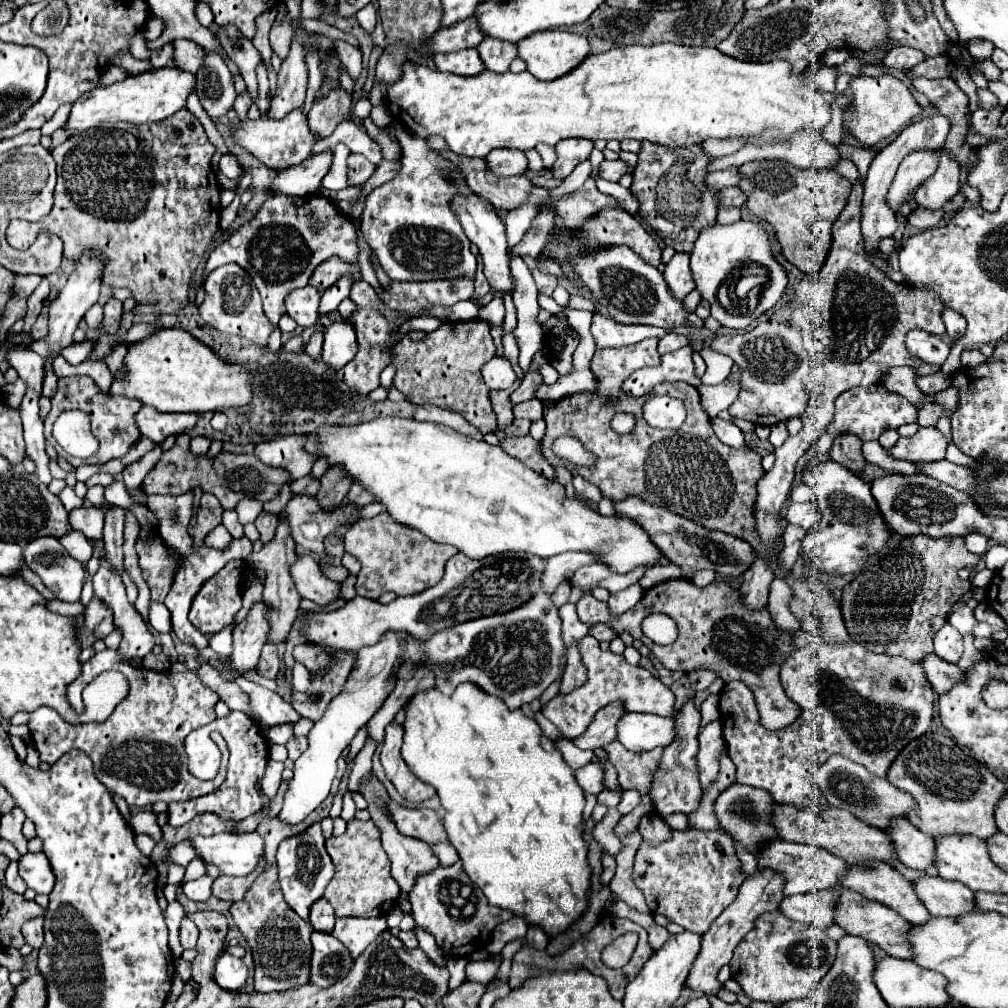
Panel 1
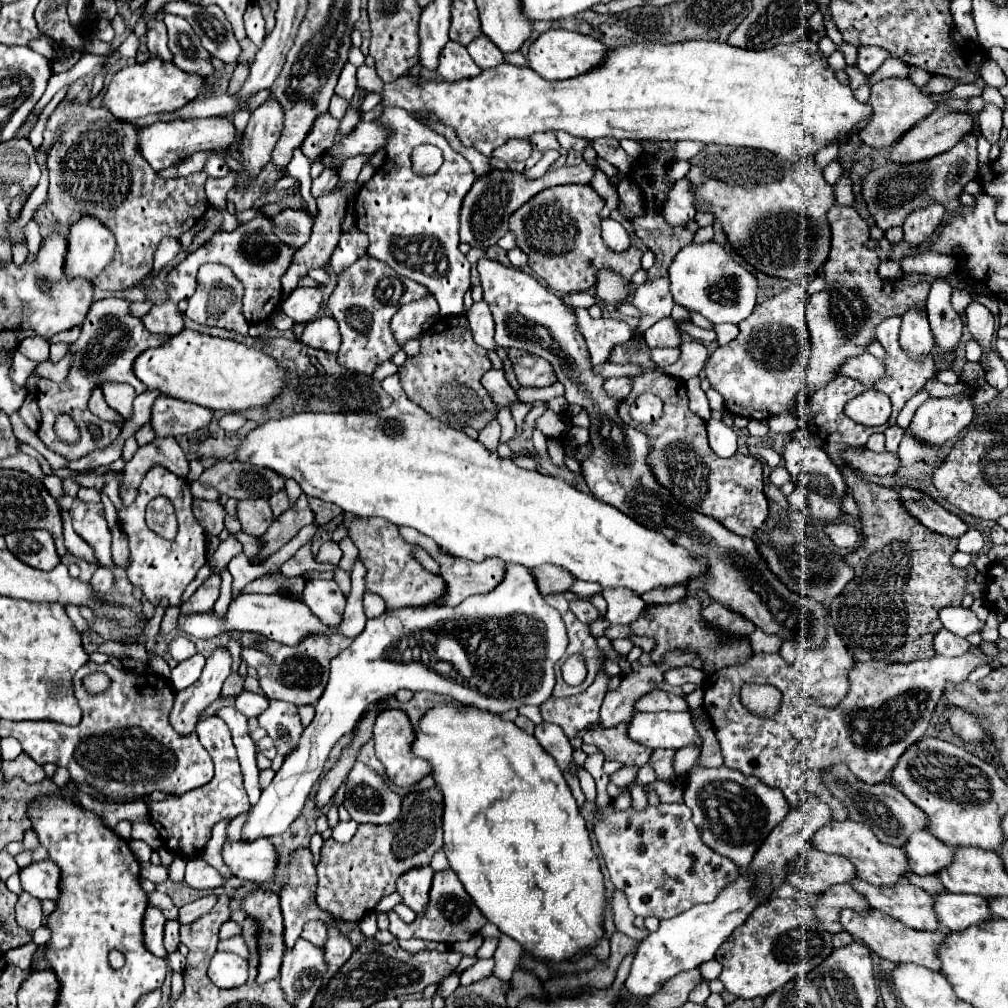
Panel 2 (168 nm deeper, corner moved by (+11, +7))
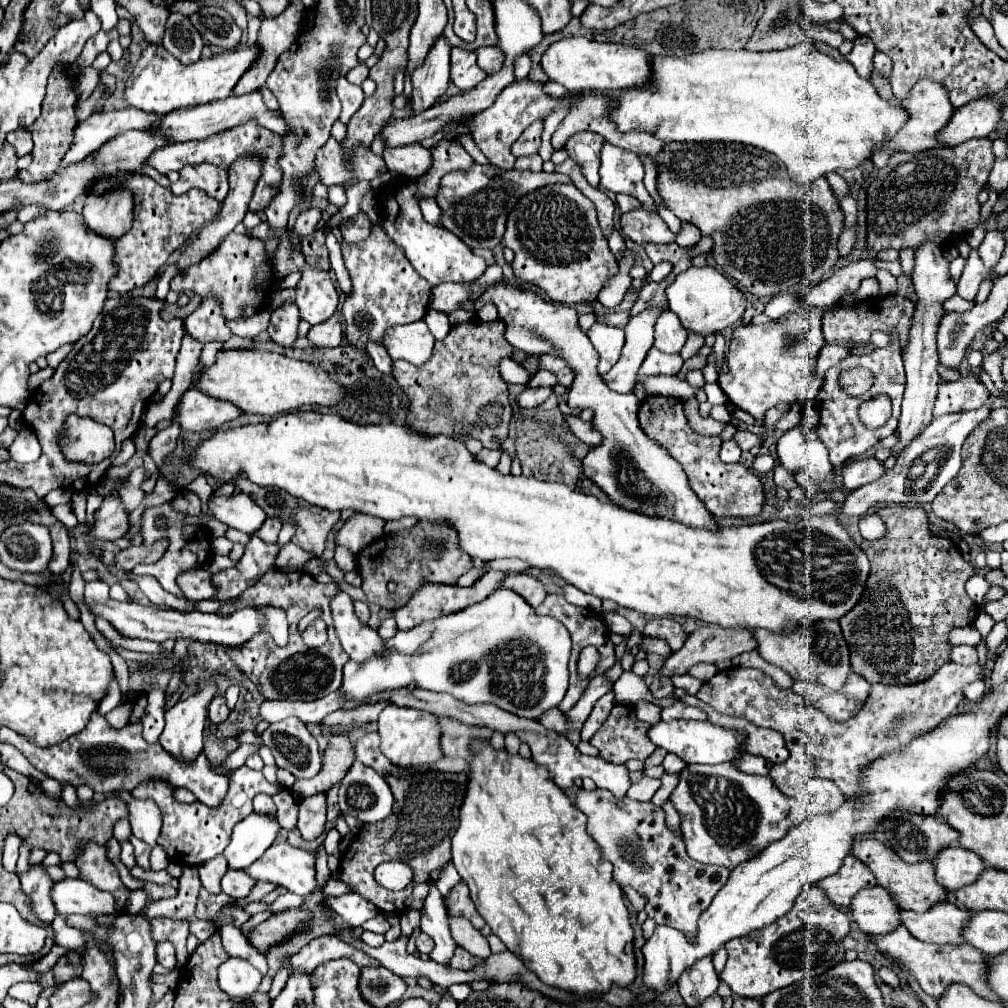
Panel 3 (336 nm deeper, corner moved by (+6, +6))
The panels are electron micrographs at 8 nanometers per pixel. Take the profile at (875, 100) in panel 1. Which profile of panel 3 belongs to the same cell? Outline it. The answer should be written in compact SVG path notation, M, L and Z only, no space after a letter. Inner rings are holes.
M920 80L912 88L912 94L904 102L900 102L900 106L908 110L910 118L902 126L902 130L890 142L886 142L886 146L882 146L882 152L888 152L888 154L894 154L894 152L920 152L920 150L940 146L938 134L946 126L946 122L950 120L950 114L954 114L954 106L952 106L952 102L946 94L946 88L938 82L934 82L934 80Z

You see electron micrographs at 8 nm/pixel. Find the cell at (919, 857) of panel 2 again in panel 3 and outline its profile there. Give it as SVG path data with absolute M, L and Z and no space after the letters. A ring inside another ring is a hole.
M948 846L940 850L936 858L936 880L950 892L956 892L970 882L976 882L984 868L986 866L978 854L960 846Z

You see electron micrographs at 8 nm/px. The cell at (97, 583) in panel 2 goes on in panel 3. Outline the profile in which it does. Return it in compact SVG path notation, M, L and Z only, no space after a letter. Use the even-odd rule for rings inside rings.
M158 540L150 546L146 546L146 544L130 546L116 556L116 566L118 566L118 570L126 570L126 568L134 568L136 564L142 564L142 562L152 564L158 558L162 558L162 552L166 552L166 540Z

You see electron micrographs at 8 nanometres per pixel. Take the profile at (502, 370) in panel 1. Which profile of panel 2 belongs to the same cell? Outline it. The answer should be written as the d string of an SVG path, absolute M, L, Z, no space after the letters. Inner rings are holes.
M489 369L483 377L481 377L483 387L489 391L491 399L499 405L509 405L511 401L515 401L515 391L511 389L511 385L507 383L505 375L501 369Z

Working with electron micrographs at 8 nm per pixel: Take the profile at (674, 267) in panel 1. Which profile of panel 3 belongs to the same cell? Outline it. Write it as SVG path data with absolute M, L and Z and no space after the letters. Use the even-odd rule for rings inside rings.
M648 308L642 314L638 314L636 318L632 318L628 322L628 326L624 328L626 342L622 348L622 356L614 364L614 368L610 368L602 376L602 380L610 386L610 390L632 392L634 382L636 382L636 372L638 372L640 364L644 362L648 350L652 348L654 324L660 314L662 314L662 310Z

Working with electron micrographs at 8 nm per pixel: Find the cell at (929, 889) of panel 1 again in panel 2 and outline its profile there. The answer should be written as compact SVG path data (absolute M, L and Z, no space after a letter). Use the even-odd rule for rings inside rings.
M943 891L933 895L933 901L935 901L935 915L943 931L961 931L969 925L993 917L985 897Z

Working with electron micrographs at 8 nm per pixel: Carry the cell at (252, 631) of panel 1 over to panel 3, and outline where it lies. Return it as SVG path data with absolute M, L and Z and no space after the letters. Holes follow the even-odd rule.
M206 682L202 684L202 690L188 696L186 700L182 700L180 704L176 704L174 708L170 708L166 712L166 726L164 726L164 732L160 734L160 746L174 758L178 758L180 762L194 762L194 758L202 752L204 744L202 744L202 738L204 738L204 726L208 722L208 710L206 706L210 704L212 696L216 694L216 684L214 682Z

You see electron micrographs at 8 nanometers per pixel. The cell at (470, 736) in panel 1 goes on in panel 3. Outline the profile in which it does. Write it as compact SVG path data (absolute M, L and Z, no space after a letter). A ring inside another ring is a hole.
M472 742L474 758L470 764L470 782L468 792L464 798L464 804L460 808L460 826L452 838L452 864L462 876L462 880L470 888L470 896L476 904L476 910L486 920L486 924L492 928L492 932L506 944L506 948L518 956L524 966L534 972L544 984L550 984L558 990L578 994L578 996L602 996L612 986L628 988L636 978L636 956L634 956L634 930L630 924L630 912L622 898L622 888L614 882L612 866L608 860L602 858L602 852L598 850L594 838L586 832L586 816L576 810L572 800L554 784L548 780L548 772L542 766L536 766L532 760L524 760L522 756L510 756L506 750L494 750L488 742Z

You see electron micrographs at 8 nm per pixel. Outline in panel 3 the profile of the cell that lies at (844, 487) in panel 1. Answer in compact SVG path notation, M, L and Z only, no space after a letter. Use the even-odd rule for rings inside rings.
M806 412L802 416L802 422L784 432L782 438L776 442L776 454L790 472L808 470L810 478L822 484L832 478L834 466L828 460L826 446L820 442L816 430L812 430L810 426L814 426L814 420Z

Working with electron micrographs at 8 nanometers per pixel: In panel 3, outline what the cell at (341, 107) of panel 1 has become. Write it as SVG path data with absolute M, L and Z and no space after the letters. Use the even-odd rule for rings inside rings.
M334 138L318 150L316 168L326 186L346 186L348 182L372 180L386 172L384 158L374 154L369 147L357 147L353 154L346 154Z

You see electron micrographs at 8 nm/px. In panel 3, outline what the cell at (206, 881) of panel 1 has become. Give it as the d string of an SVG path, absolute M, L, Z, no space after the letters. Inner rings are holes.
M228 870L222 878L222 890L234 900L246 898L252 892L254 884L256 880L250 878L250 874L246 874L244 870Z

